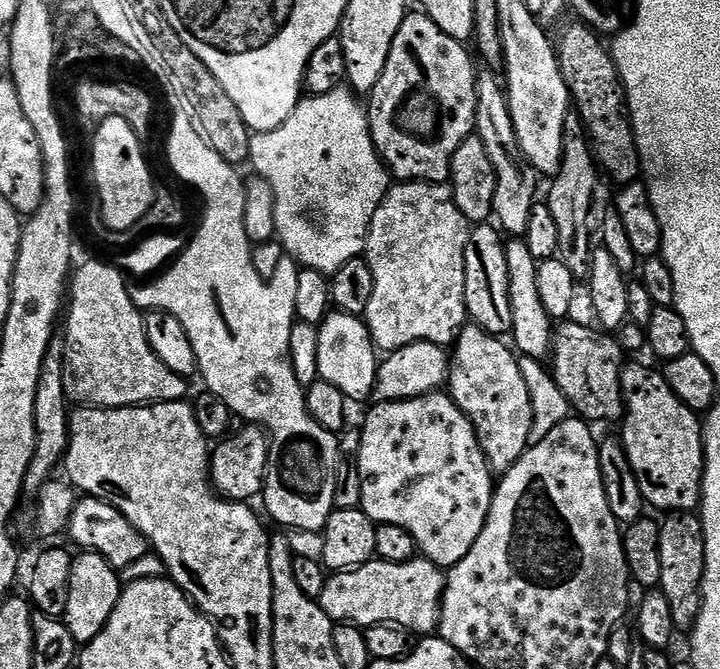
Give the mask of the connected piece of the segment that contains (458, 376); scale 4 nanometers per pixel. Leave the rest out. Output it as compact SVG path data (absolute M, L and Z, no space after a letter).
M471 322L465 323L450 352L450 367L446 381L447 395L451 396L452 401L468 417L473 431L476 432L476 441L480 444L480 450L488 460L489 468L496 474L503 474L514 467L518 458L530 446L528 439L532 425L532 403L530 390L526 390L526 378L522 378L517 353L504 343L503 339L490 335L486 329Z

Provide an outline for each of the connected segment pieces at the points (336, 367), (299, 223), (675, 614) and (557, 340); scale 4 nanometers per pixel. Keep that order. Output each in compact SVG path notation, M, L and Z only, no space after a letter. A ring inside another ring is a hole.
M329 311L328 317L318 325L317 334L317 370L319 379L338 386L345 400L367 401L376 385L378 352L372 343L372 335L367 323L361 317L345 312Z
M344 86L334 89L334 91L325 96L301 99L300 103L296 105L296 109L290 114L290 118L286 118L286 122L282 126L278 126L269 132L255 133L250 142L251 167L256 167L260 171L257 173L274 190L274 198L276 199L276 236L278 237L278 241L284 248L285 253L293 258L300 268L318 270L323 276L329 278L339 268L346 266L346 262L364 256L364 247L368 241L368 231L370 230L370 222L374 218L374 210L378 210L382 198L390 187L390 173L376 152L376 147L372 141L372 131L368 128L368 113L362 107L362 104L359 104L355 99L359 100Z
M672 514L668 521L660 524L660 571L659 591L663 592L670 604L672 623L677 629L691 629L700 613L700 584L704 580L704 534L700 531L700 518L696 514Z
M560 322L552 334L550 373L568 399L568 407L585 421L616 420L624 414L624 396L620 392L620 373L626 367L626 353L617 337L603 331L591 332L580 324Z

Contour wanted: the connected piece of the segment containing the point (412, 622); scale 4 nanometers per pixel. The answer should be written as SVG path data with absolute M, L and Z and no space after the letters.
M374 558L369 564L360 568L352 568L348 572L337 572L329 575L324 581L324 589L319 598L320 609L332 619L333 622L354 624L358 628L372 628L376 624L391 624L403 628L409 634L432 634L437 631L440 623L440 602L444 599L444 586L446 576L430 560L417 558L407 560L401 564L386 562Z

